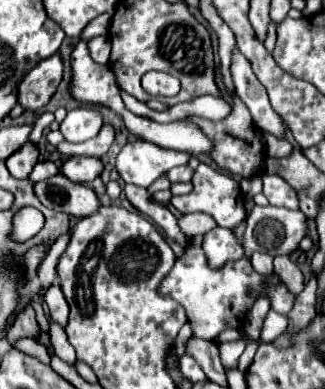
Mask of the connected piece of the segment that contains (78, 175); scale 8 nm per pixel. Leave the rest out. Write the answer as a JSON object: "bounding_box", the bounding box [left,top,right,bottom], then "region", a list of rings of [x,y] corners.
{"bounding_box":[62,156,104,182],"region":[[[72,156],[62,164],[62,174],[72,180],[72,182],[92,182],[100,172],[102,172],[104,164],[100,158],[92,158],[92,156]]]}

